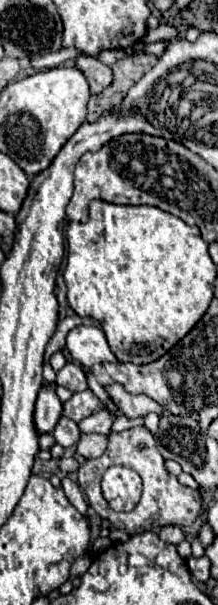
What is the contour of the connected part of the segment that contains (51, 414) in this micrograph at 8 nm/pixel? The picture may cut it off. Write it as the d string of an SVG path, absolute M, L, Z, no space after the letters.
M53 384L45 386L35 402L35 412L33 412L33 422L37 426L37 434L49 434L53 432L57 420L61 418L63 412L63 404L57 398Z

